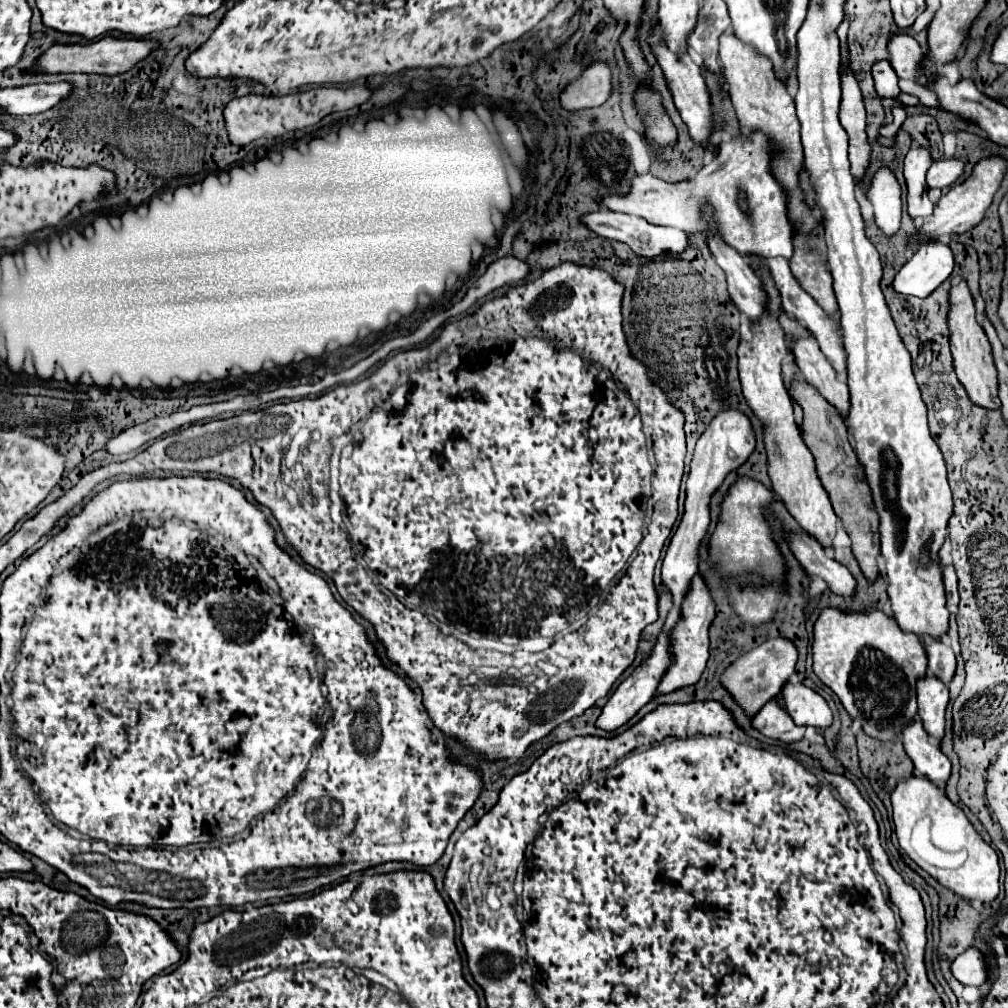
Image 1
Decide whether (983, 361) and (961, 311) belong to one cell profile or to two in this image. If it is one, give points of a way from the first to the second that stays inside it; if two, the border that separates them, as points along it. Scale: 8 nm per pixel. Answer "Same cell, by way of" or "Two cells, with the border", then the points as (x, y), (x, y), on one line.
Same cell, by way of (972, 338)

